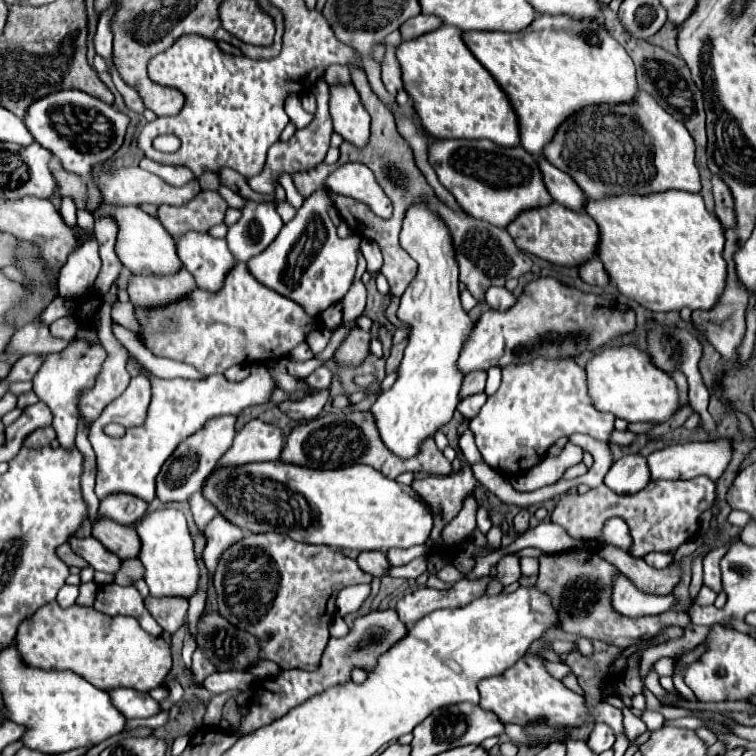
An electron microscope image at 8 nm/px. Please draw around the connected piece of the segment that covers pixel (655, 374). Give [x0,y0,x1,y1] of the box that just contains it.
[588,351,684,423]

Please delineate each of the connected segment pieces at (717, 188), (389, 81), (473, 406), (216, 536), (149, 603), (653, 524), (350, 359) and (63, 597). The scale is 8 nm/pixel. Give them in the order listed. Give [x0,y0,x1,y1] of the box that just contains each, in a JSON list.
[[712,177,734,227],[382,45,402,97],[458,393,486,419],[204,515,244,577],[144,595,188,633],[550,477,714,557],[334,327,370,365],[56,585,78,607]]

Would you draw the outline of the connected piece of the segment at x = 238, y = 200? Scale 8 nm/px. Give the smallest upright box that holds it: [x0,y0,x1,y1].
[218,185,245,210]

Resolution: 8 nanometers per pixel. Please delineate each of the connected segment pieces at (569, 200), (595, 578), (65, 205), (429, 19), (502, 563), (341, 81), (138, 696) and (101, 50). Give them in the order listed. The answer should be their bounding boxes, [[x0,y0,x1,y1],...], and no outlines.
[[538,157,586,209],[538,551,691,649],[60,199,76,229],[400,15,442,39],[498,555,520,585],[324,65,352,85],[110,689,158,719],[94,9,114,75]]

